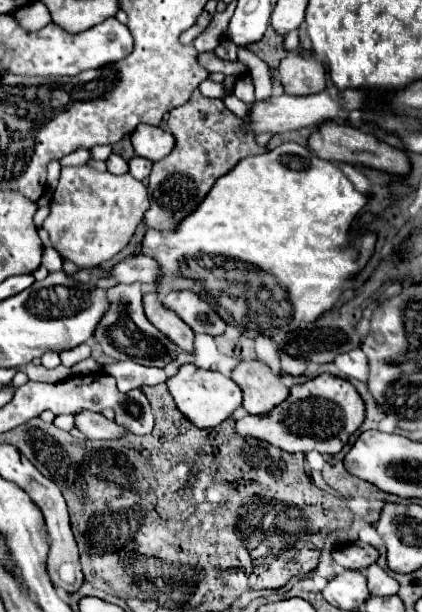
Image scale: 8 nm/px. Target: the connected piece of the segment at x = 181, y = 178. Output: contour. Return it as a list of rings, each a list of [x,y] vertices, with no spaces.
[[[198,91],[192,93],[192,99],[168,113],[168,129],[176,139],[176,147],[170,155],[156,161],[150,173],[148,197],[150,209],[144,215],[146,227],[172,229],[188,211],[194,211],[210,191],[214,181],[226,175],[236,163],[250,155],[260,155],[266,147],[256,145],[252,133],[240,131],[240,117],[224,107],[220,99],[202,97]]]

